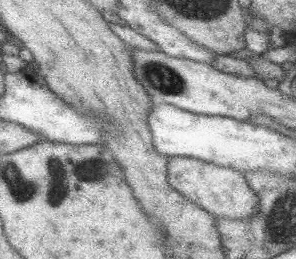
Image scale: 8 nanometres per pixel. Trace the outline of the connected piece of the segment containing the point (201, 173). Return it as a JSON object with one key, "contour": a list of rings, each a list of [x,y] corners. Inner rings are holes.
{"contour":[[[187,156],[167,157],[166,180],[168,184],[186,196],[190,202],[198,204],[202,210],[214,216],[226,218],[248,218],[256,210],[256,196],[244,180],[242,173],[228,167],[219,167],[203,160],[188,158]]]}

